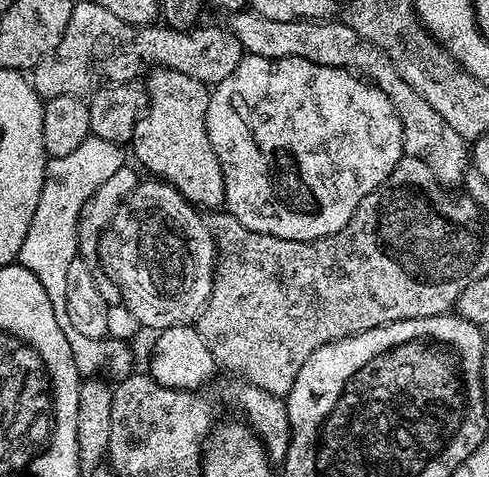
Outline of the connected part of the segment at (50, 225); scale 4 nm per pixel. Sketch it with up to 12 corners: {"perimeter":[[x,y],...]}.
{"perimeter":[[89,136],[48,159],[18,262],[68,326],[66,275],[80,209],[126,164],[121,143]]}

